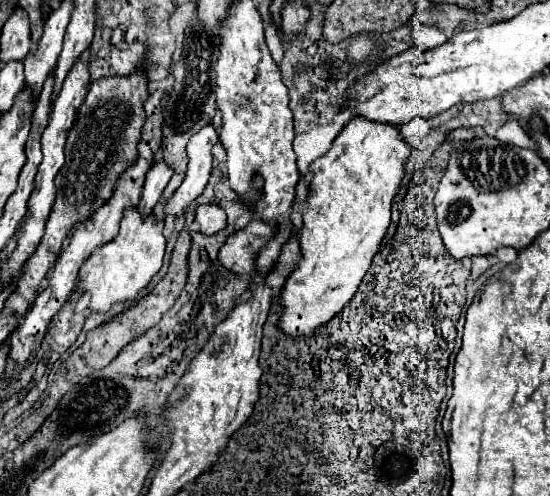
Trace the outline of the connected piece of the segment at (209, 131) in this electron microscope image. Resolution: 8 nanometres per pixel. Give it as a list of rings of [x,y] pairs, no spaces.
[[[213,125],[203,127],[199,133],[195,133],[187,145],[189,165],[187,175],[181,183],[181,187],[167,199],[165,203],[165,215],[167,217],[181,217],[185,209],[199,197],[199,193],[205,189],[209,175],[211,175],[211,149],[217,143],[217,131]]]

